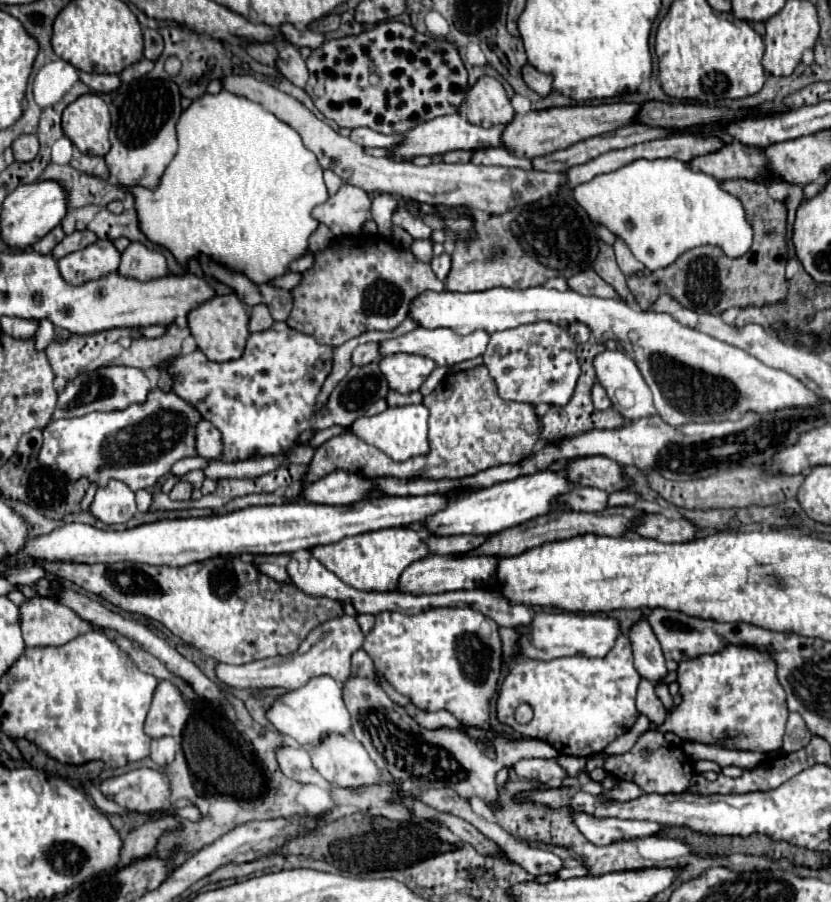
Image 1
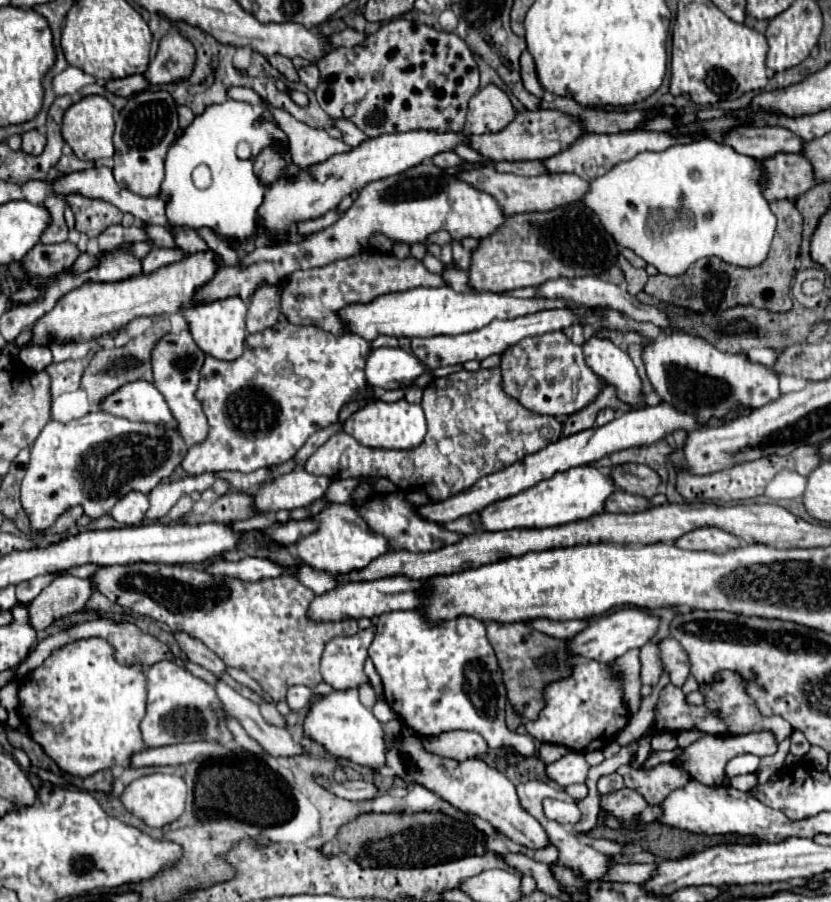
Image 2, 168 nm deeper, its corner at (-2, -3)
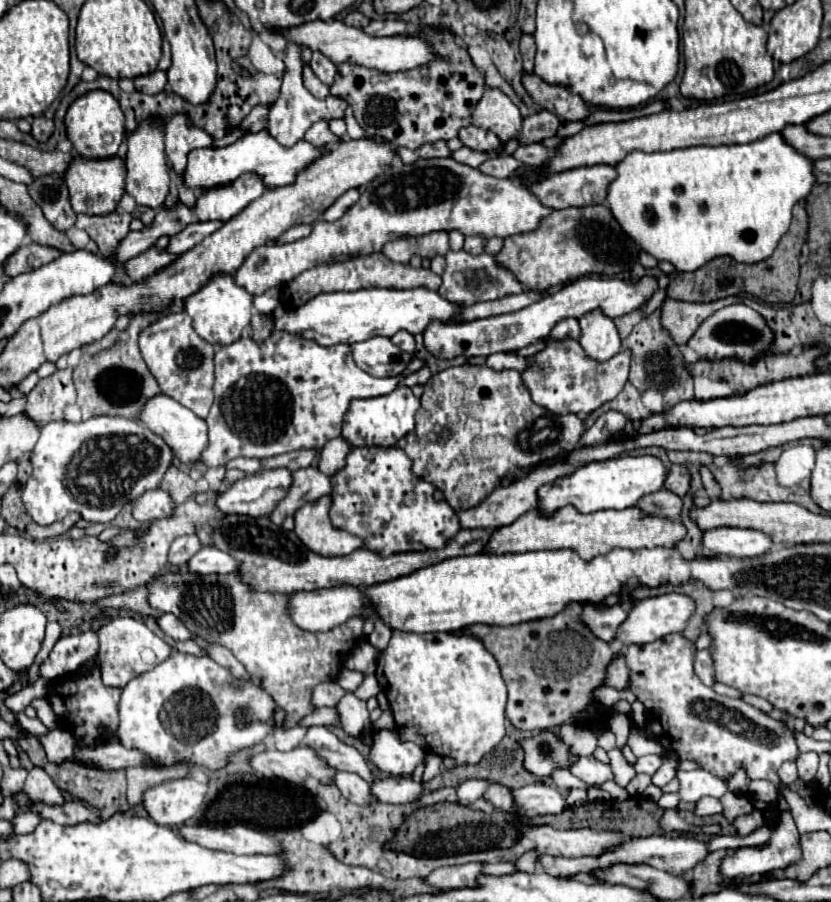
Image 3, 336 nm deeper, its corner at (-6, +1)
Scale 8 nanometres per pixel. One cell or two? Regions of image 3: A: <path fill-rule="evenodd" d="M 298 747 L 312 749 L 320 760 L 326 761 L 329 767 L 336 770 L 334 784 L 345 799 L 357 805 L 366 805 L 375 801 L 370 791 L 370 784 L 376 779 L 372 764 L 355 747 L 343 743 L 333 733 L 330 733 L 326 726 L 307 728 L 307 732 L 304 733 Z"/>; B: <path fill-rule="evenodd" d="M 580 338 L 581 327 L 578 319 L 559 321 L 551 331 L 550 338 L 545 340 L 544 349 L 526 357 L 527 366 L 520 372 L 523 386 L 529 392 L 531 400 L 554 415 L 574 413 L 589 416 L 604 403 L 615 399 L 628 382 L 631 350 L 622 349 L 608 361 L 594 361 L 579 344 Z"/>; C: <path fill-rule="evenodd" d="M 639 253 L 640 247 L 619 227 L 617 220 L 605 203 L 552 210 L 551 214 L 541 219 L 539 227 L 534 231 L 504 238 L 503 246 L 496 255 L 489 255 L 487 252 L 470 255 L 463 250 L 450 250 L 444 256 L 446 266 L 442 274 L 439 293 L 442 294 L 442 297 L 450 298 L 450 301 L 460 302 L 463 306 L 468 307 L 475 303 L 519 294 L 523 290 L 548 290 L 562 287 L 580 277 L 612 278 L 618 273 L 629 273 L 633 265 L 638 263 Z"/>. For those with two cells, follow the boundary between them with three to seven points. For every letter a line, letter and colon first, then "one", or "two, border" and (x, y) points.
A: two, border (336, 771), (348, 770), (356, 772), (370, 783)
B: two, border (550, 338), (569, 337), (577, 340)
C: two, border (494, 255), (494, 260), (504, 266), (524, 289)

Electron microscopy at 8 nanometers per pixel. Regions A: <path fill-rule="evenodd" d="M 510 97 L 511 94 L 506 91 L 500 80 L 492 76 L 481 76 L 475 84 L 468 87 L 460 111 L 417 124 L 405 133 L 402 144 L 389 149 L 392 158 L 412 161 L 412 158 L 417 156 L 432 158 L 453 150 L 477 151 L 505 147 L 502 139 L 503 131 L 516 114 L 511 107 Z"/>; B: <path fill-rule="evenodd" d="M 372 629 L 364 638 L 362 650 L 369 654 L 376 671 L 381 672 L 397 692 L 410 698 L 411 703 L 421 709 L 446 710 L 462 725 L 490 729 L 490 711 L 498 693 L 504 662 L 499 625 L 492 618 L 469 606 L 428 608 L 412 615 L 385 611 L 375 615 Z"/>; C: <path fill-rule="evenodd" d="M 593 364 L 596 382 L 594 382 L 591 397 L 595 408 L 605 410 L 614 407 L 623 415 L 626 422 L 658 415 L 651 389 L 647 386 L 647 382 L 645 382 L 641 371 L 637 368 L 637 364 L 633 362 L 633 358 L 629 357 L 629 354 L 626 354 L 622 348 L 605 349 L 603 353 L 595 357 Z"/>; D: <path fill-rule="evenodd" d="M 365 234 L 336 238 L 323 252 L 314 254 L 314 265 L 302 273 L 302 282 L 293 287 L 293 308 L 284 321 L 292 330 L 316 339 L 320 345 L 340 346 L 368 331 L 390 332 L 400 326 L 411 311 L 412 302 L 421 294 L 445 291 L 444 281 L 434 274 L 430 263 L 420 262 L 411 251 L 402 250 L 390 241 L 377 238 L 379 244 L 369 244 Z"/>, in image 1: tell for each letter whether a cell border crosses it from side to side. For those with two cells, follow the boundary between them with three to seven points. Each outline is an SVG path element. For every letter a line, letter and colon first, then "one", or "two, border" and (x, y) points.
A: two, border (459, 112), (474, 124), (484, 127), (497, 123), (505, 124)
B: one
C: two, border (596, 381), (604, 389), (612, 406)
D: one

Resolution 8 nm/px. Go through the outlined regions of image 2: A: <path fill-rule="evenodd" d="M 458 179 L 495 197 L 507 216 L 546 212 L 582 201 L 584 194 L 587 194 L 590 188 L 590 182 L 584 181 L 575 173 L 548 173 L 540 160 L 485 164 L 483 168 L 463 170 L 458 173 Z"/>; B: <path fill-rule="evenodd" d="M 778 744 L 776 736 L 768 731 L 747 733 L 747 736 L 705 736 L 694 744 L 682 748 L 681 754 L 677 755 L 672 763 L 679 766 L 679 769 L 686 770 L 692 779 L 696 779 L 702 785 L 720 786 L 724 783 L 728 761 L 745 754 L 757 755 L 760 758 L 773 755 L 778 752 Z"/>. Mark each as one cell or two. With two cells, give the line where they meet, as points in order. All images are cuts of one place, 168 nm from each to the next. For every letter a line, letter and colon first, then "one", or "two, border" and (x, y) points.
A: two, border (492, 163), (493, 167), (501, 172), (514, 172), (526, 176), (547, 173)
B: one

